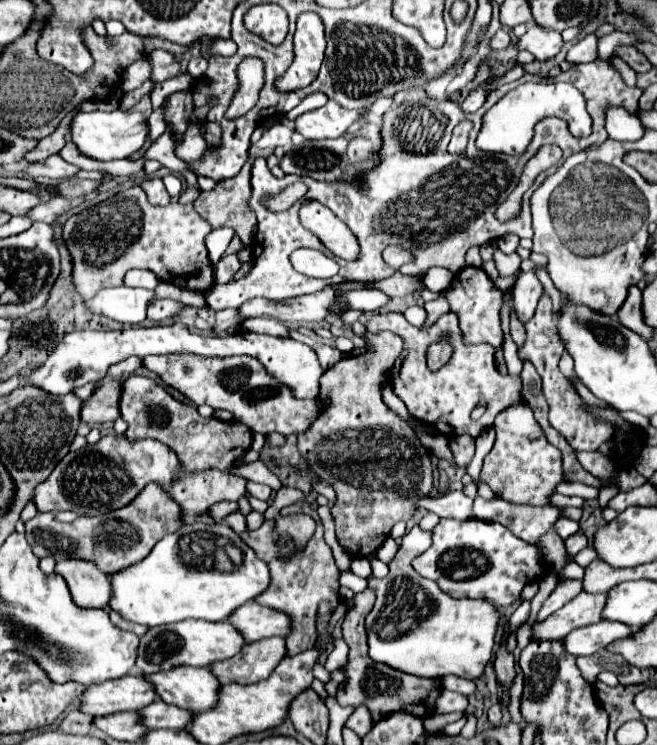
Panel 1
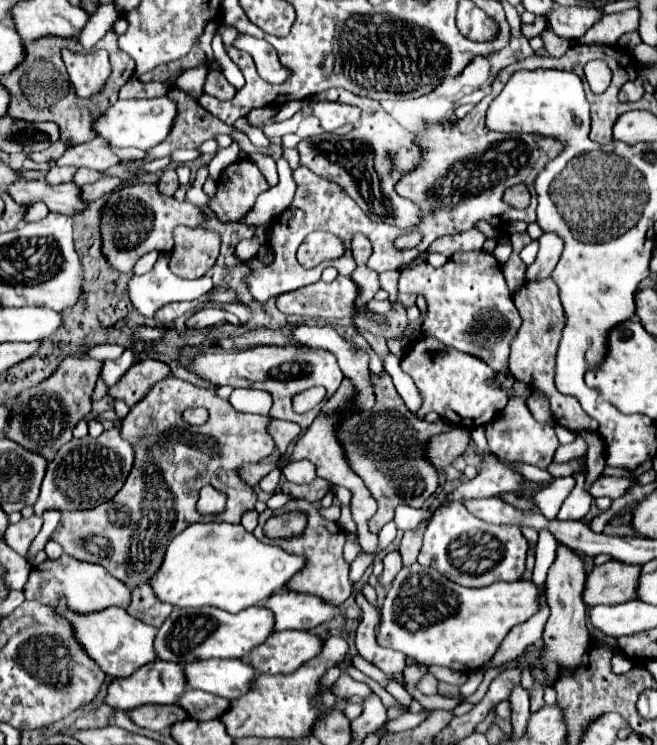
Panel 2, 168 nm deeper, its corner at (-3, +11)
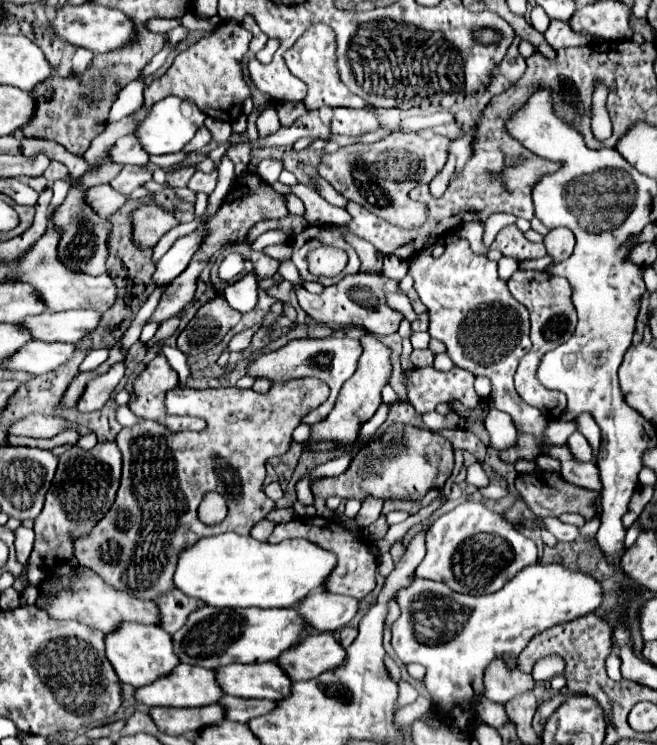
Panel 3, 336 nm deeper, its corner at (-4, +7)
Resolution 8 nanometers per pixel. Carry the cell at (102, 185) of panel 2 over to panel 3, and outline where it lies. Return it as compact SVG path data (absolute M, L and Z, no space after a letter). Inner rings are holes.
M124 166L122 172L110 182L110 186L116 192L122 192L124 196L130 196L132 190L136 190L142 180L150 180L150 178L152 178L150 170L146 170L142 166Z

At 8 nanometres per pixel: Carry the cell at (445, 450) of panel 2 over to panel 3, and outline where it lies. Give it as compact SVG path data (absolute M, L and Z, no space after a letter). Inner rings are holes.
M392 426L384 436L374 438L362 452L352 460L350 468L336 478L320 478L312 482L314 506L318 516L330 516L326 508L328 496L356 498L364 500L366 494L372 494L380 500L420 500L430 488L442 488L450 478L454 468L454 450L452 444L432 430L418 430L412 426Z

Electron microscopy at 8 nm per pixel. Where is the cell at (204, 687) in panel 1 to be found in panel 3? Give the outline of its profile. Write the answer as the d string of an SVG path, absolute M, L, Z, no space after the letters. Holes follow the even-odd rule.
M276 662L268 664L226 664L218 666L216 682L224 694L240 698L282 700L292 684Z

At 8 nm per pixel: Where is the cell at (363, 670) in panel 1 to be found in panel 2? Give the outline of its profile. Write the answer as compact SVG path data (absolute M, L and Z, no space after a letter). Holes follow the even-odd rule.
M397 550L389 552L389 554L383 558L383 564L385 564L385 570L383 570L383 574L379 576L379 582L381 582L383 586L389 586L391 580L397 576L399 568L403 566L403 564L401 564L401 554L399 554Z

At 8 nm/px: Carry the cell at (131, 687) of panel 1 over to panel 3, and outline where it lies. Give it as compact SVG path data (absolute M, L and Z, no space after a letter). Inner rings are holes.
M178 664L168 676L162 676L148 686L140 686L134 692L134 698L148 708L152 708L152 706L172 706L172 708L208 706L208 704L214 704L220 696L222 696L222 692L216 684L214 670L206 670L200 666L190 666L190 664Z

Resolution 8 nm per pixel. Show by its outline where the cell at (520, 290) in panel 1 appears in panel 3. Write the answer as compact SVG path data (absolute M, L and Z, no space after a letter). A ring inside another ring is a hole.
M556 228L556 230L550 230L546 236L544 236L544 246L546 246L546 252L548 256L552 258L552 264L558 264L562 260L566 260L570 254L572 254L572 248L574 248L574 236L568 228Z

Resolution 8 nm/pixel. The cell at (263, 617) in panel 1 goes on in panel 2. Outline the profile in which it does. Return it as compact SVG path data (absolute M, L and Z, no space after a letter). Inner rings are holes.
M285 590L285 594L277 592L265 600L263 606L273 610L275 630L311 630L341 614L337 606L327 604L317 596L293 590Z

